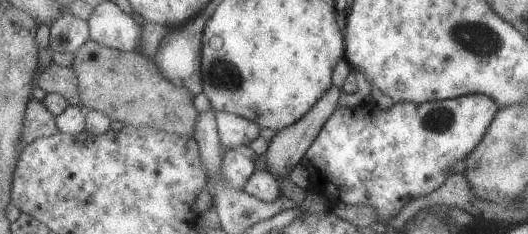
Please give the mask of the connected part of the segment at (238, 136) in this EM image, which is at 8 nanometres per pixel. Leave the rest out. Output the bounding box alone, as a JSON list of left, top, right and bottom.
[215,111,259,155]

